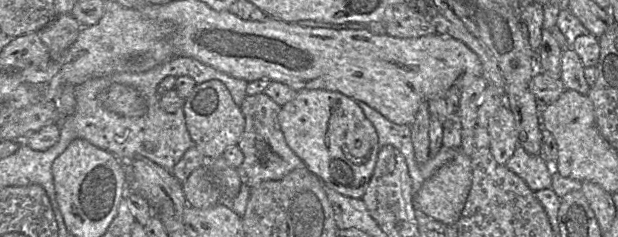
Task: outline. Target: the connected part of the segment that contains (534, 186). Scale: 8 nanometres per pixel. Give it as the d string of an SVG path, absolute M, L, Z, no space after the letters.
M521 144L518 145L505 166L519 176L533 190L551 188L552 173L550 164L539 155L529 154Z

